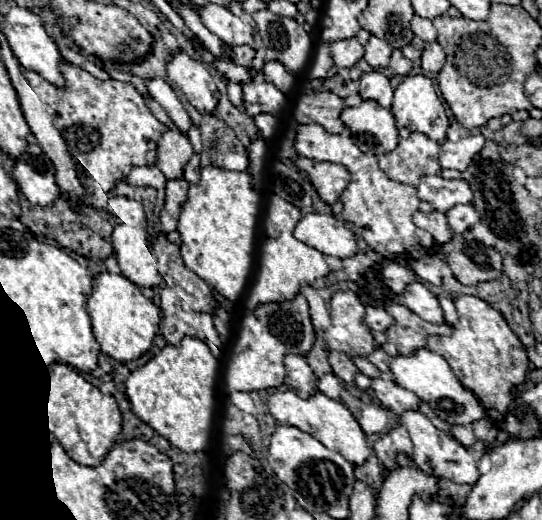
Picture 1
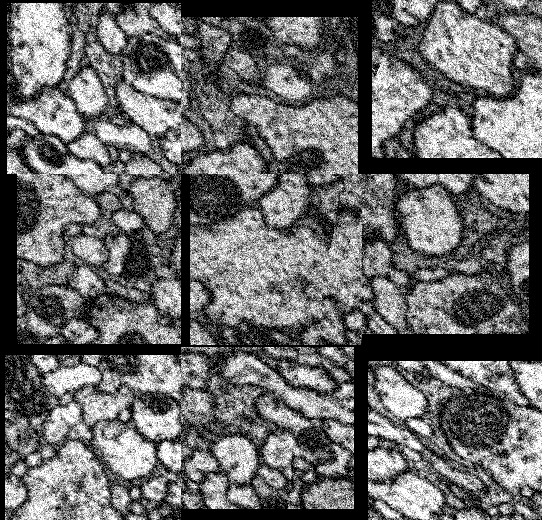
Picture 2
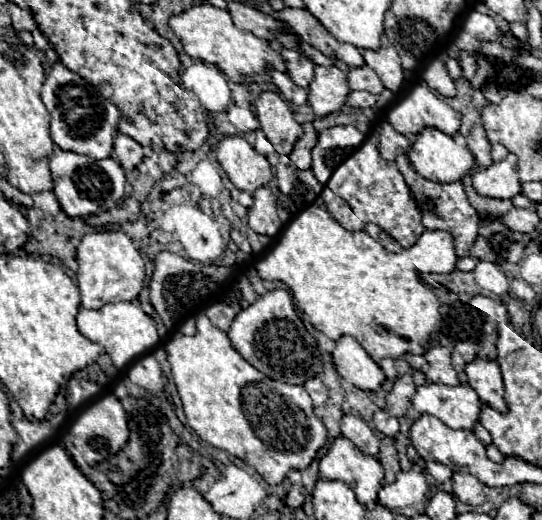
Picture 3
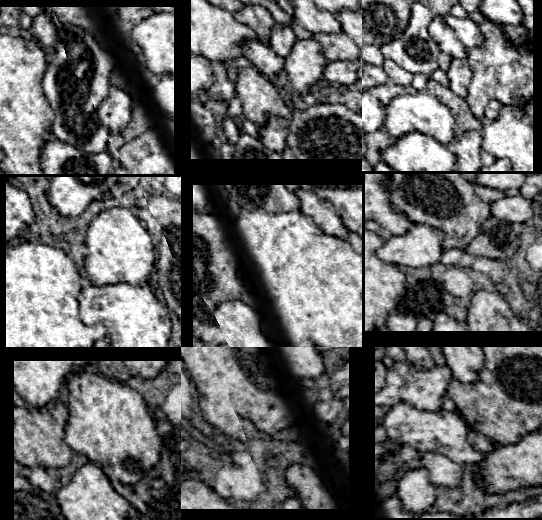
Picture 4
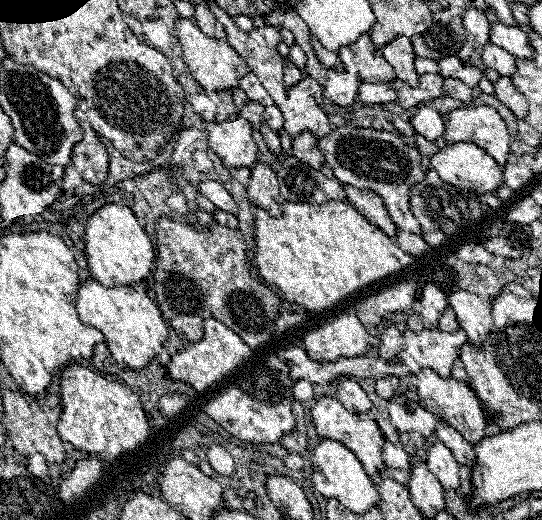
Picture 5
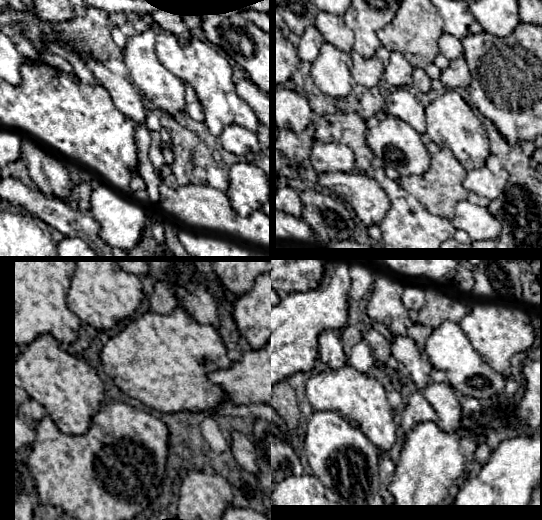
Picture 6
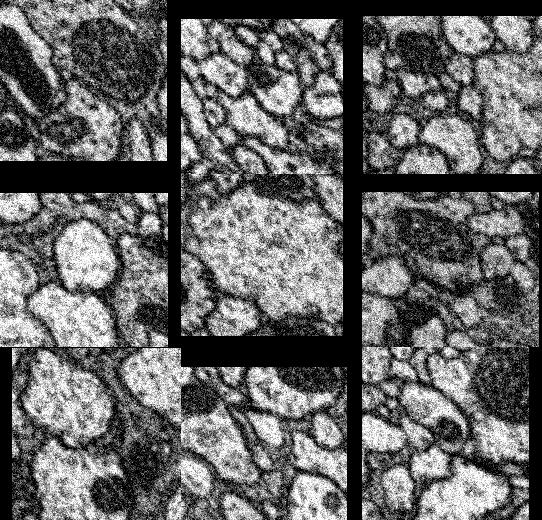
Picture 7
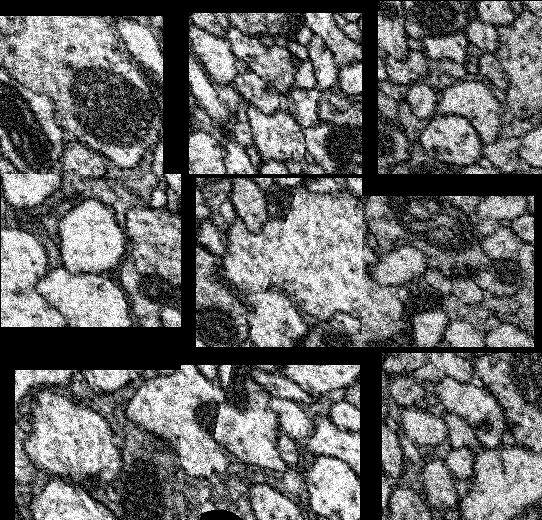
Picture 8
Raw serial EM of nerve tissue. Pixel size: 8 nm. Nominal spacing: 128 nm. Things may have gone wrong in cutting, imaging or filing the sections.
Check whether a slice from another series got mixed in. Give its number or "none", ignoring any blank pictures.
none

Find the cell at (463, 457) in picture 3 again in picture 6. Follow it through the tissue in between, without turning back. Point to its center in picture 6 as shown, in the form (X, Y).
(448, 348)

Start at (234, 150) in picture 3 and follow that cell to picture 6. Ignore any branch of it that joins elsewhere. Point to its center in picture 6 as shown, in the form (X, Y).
(157, 84)

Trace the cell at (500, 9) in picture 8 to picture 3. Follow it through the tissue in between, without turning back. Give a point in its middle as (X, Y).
(483, 27)

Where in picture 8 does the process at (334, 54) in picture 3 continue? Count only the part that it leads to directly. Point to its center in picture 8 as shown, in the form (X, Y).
(351, 30)

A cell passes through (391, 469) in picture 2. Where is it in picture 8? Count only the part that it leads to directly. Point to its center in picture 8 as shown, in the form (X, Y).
(249, 85)

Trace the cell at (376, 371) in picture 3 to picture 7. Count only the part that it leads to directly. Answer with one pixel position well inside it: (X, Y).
(292, 385)

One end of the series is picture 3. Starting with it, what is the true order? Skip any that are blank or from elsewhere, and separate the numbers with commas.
3, 4, 5, 8, 7, 2, 1, 6

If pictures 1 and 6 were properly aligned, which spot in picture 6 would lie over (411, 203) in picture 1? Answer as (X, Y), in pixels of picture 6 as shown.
(449, 230)

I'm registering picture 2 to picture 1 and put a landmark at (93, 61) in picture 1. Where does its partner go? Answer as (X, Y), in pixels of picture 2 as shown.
(507, 407)

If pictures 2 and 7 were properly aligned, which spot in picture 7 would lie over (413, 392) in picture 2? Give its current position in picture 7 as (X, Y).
(156, 90)

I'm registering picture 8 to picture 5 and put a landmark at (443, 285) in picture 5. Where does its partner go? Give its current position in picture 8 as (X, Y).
(438, 319)

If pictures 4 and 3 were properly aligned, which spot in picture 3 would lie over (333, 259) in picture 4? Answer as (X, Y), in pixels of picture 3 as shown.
(357, 251)

